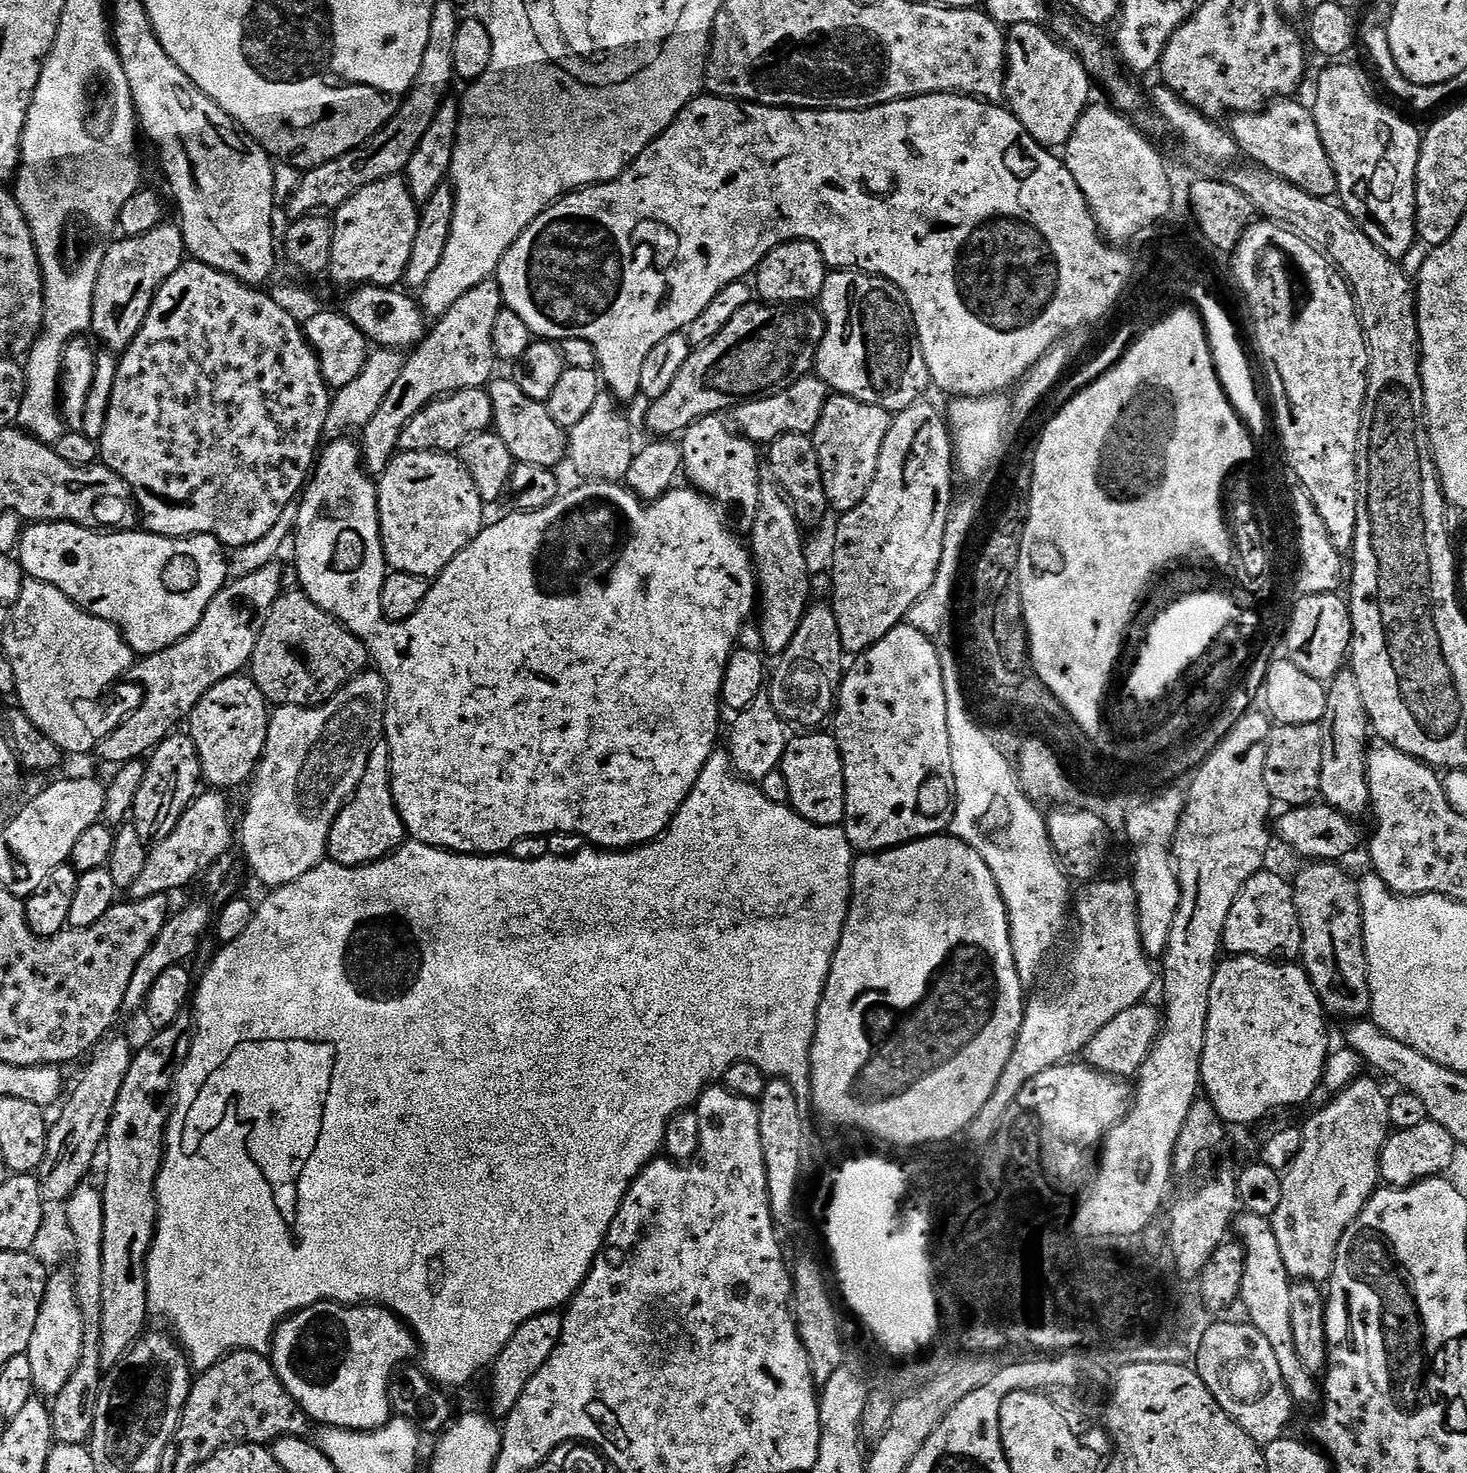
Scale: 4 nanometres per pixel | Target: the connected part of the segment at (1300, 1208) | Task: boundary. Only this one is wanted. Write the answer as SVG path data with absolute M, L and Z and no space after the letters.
M1361 1078L1353 1082L1345 1092L1335 1093L1335 1095L1329 1099L1332 1101L1330 1101L1321 1112L1316 1113L1309 1120L1308 1125L1303 1125L1302 1131L1304 1133L1304 1141L1302 1142L1302 1150L1298 1154L1298 1158L1294 1158L1292 1165L1283 1173L1282 1206L1278 1206L1278 1210L1270 1219L1272 1222L1272 1229L1274 1230L1274 1238L1278 1238L1278 1250L1282 1250L1282 1262L1286 1262L1286 1270L1293 1281L1311 1282L1317 1286L1327 1285L1328 1281L1332 1278L1334 1262L1336 1261L1336 1251L1340 1245L1340 1239L1344 1237L1345 1230L1358 1219L1361 1210L1366 1207L1369 1198L1375 1194L1378 1185L1381 1183L1380 1155L1384 1149L1384 1143L1386 1143L1390 1135L1390 1125L1388 1122L1389 1097L1387 1095L1384 1096L1383 1090L1380 1089L1381 1081L1379 1079L1376 1080Z

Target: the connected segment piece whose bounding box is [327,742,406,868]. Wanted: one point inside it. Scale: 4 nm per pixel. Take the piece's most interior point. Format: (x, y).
(369, 828)

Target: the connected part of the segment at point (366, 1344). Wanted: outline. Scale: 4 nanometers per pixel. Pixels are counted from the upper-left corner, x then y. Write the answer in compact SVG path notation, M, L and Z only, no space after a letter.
M325 1302L323 1304L315 1304L309 1308L303 1308L301 1312L296 1312L293 1316L288 1317L288 1319L276 1329L276 1334L272 1337L270 1359L272 1365L276 1368L278 1378L284 1383L288 1393L302 1406L302 1410L307 1414L309 1421L316 1423L317 1420L318 1423L324 1424L323 1426L339 1428L346 1432L375 1432L377 1428L383 1428L389 1420L393 1419L394 1409L390 1389L393 1387L394 1377L401 1365L408 1362L403 1362L403 1360L410 1359L412 1355L417 1355L417 1352L418 1341L416 1337L412 1335L412 1329L409 1328L400 1317L393 1314L390 1309L382 1308L374 1304L349 1306L347 1304Z

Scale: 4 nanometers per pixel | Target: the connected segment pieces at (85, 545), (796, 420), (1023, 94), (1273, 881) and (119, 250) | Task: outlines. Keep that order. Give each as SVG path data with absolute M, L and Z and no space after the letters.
M29 523L25 527L24 535L20 537L18 549L18 563L25 577L33 580L40 580L43 584L54 586L66 594L75 604L83 608L89 616L97 616L106 622L110 622L124 636L124 641L131 646L137 657L153 656L170 646L174 646L182 638L186 638L202 622L206 614L208 604L218 593L223 590L225 584L230 580L230 560L226 555L225 545L216 540L213 536L189 536L187 538L173 538L170 536L156 536L147 530L93 530L80 528L77 524L38 524Z
M809 374L781 392L774 392L743 404L737 404L731 409L730 424L735 431L757 446L767 446L779 436L795 432L807 436L818 426L822 418L822 410L826 410L829 395L828 385L819 376Z
M1013 24L1007 29L1008 75L1004 79L1007 107L1026 126L1026 130L1049 150L1060 150L1074 134L1085 108L1090 103L1093 81L1084 68L1084 61L1065 46L1047 27L1039 24Z
M1261 870L1254 873L1226 918L1226 930L1222 945L1232 956L1258 956L1275 958L1280 962L1300 960L1302 930L1296 909L1296 889L1276 872Z
M165 222L141 236L120 238L108 253L103 253L98 282L94 288L91 331L96 332L97 338L104 343L101 345L113 354L127 352L136 335L142 330L146 322L146 314L150 314L150 306L154 302L156 291L163 286L164 281L170 279L180 269L186 259L184 233L175 223L172 224Z

